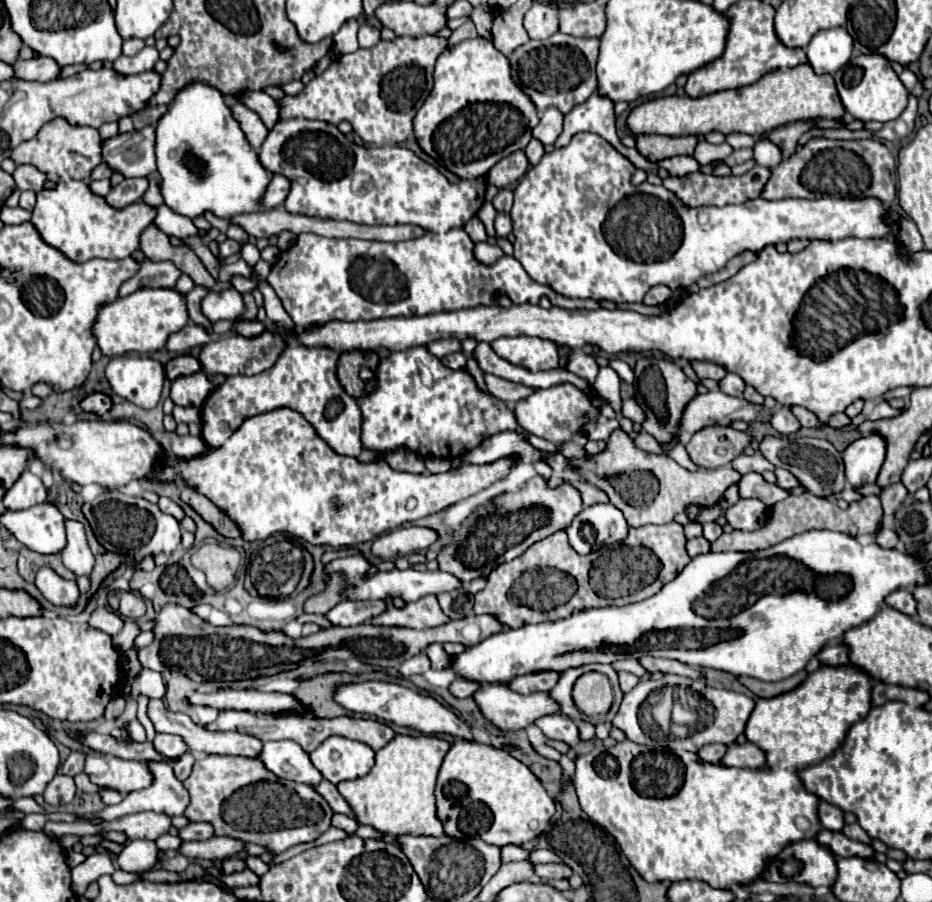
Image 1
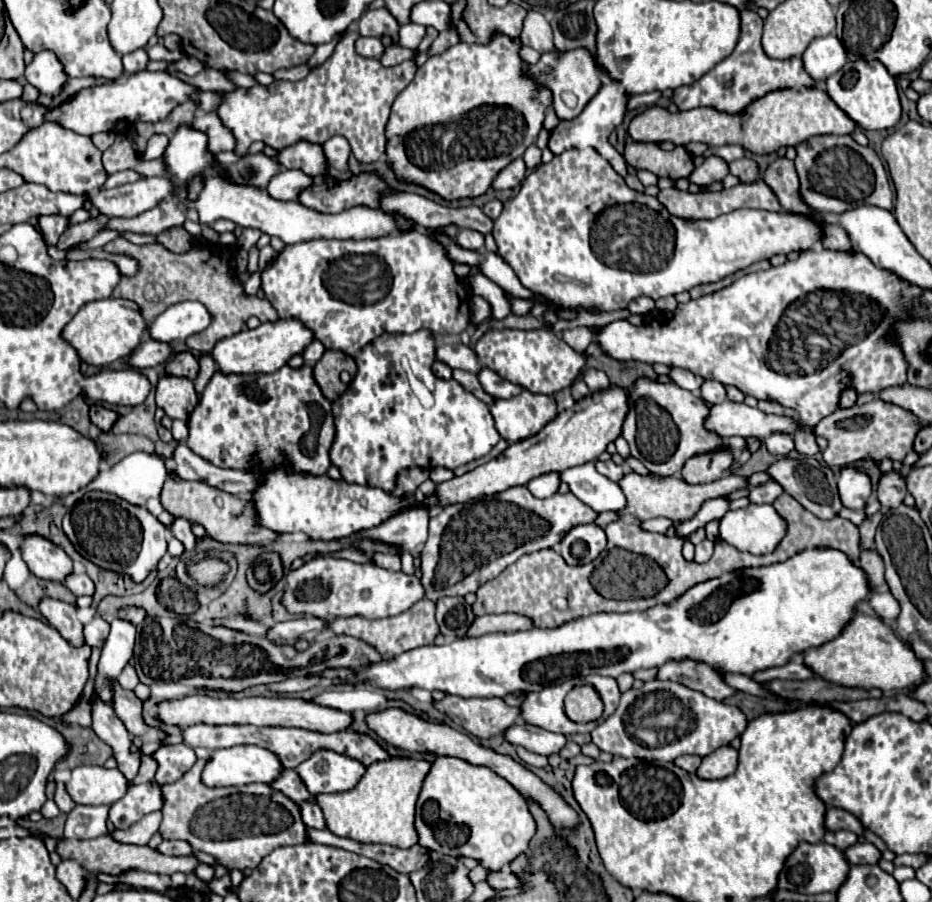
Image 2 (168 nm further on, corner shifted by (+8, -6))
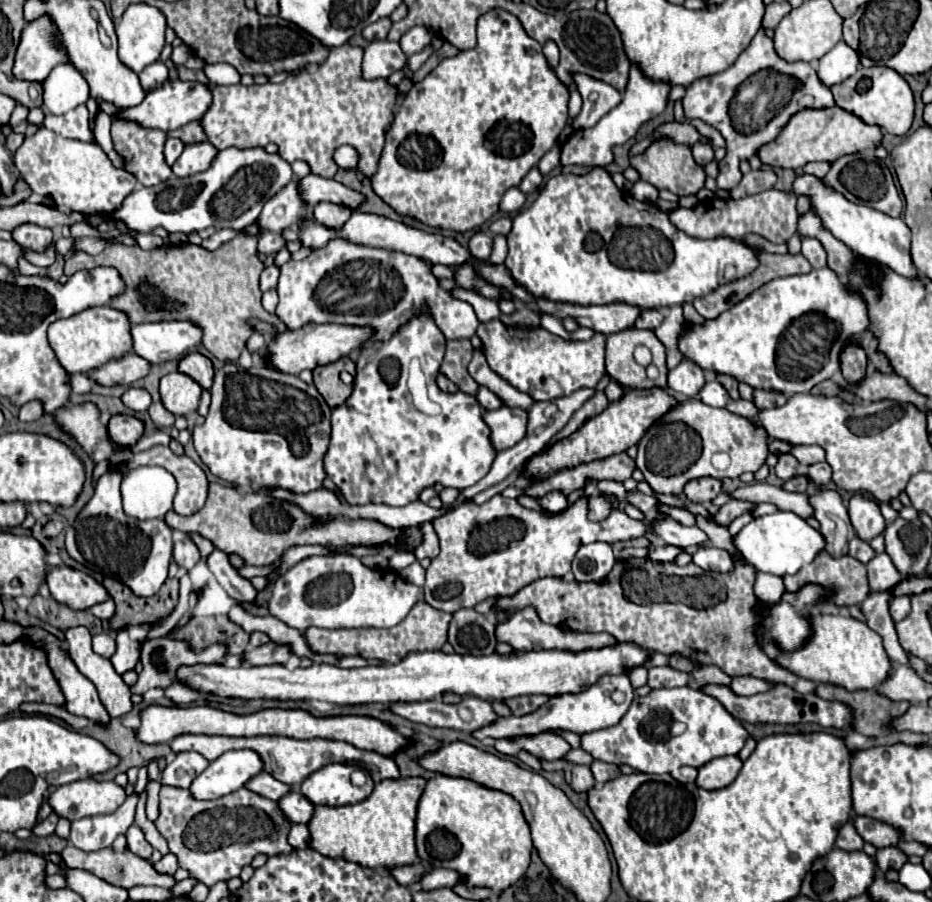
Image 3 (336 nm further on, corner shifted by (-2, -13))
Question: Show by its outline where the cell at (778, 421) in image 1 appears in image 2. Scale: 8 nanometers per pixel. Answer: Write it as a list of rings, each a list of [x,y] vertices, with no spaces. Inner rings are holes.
[[[771,434],[765,440],[765,446],[767,446],[769,454],[783,458],[793,450],[793,436],[789,436],[789,434]]]

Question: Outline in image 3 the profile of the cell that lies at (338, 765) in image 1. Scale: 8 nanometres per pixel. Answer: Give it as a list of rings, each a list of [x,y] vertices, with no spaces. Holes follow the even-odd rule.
[[[329,763],[315,773],[311,773],[301,783],[301,793],[313,801],[313,805],[353,805],[367,799],[373,791],[373,779],[367,777],[363,787],[355,787],[349,781],[349,775],[355,771],[355,765]]]

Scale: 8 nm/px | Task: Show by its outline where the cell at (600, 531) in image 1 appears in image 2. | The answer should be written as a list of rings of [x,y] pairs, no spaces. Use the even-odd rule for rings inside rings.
[[[597,524],[575,526],[559,544],[559,554],[569,566],[583,566],[593,562],[605,550],[607,538]]]

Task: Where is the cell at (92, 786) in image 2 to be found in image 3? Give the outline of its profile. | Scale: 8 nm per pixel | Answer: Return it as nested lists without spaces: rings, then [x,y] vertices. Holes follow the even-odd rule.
[[[79,779],[57,787],[57,791],[49,795],[49,803],[59,817],[75,821],[89,815],[113,813],[125,801],[125,797],[125,787],[117,785],[115,781]]]

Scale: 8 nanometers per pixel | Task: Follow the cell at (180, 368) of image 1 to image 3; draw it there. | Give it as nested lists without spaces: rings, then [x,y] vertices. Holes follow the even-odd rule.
[[[189,353],[179,361],[179,371],[195,379],[203,389],[209,389],[213,383],[213,363],[201,353]]]

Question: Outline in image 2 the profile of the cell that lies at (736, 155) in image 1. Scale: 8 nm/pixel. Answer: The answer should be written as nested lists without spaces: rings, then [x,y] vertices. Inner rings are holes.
[[[741,158],[729,164],[729,170],[733,176],[737,176],[741,182],[757,182],[759,180],[759,166],[751,158]]]

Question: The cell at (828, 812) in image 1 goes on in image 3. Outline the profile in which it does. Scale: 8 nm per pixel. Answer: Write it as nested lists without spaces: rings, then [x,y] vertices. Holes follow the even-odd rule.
[[[855,817],[853,819],[853,825],[855,825],[857,833],[867,843],[875,845],[877,849],[889,847],[889,845],[897,845],[897,841],[899,841],[899,833],[893,827],[877,821],[877,819],[871,819],[871,817]]]

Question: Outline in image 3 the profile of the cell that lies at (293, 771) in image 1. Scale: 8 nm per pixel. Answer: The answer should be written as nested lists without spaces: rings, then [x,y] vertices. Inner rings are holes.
[[[239,749],[239,751],[227,751],[223,753],[219,759],[211,761],[209,767],[193,781],[191,785],[191,793],[197,799],[219,799],[223,795],[229,795],[233,791],[239,791],[245,787],[247,781],[251,781],[253,777],[257,777],[263,771],[263,759],[251,751],[251,749]]]

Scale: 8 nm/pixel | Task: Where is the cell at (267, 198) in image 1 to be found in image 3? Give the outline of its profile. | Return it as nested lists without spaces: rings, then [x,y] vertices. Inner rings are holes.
[[[317,175],[303,177],[299,181],[299,193],[301,193],[301,199],[309,207],[315,207],[321,201],[331,201],[331,203],[339,203],[339,205],[357,209],[357,205],[363,201],[363,195],[347,189],[339,181],[317,177]]]

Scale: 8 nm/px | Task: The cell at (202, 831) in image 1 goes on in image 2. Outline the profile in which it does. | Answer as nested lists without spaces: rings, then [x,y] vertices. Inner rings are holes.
[[[163,840],[157,846],[157,850],[167,856],[189,856],[191,854],[191,846],[183,840]]]

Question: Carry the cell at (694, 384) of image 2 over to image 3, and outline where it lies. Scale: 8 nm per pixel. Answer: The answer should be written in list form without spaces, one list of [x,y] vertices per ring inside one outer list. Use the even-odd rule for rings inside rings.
[[[681,361],[669,371],[669,389],[685,397],[697,397],[705,385],[705,373],[693,365],[693,361]]]

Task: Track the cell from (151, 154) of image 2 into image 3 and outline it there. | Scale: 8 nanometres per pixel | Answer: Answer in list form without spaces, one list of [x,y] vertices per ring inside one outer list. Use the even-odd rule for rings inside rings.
[[[167,139],[167,143],[165,143],[165,161],[167,161],[167,165],[173,165],[177,161],[183,147],[185,145],[183,145],[181,139]]]

